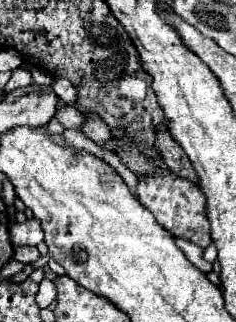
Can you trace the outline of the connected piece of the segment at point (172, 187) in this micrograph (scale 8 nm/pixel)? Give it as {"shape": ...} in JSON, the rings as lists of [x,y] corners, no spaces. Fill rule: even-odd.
{"shape":[[[151,175],[143,177],[137,185],[139,201],[155,215],[155,219],[175,237],[185,237],[199,247],[207,247],[211,243],[211,221],[207,217],[207,197],[203,191],[187,179],[175,175]]]}

